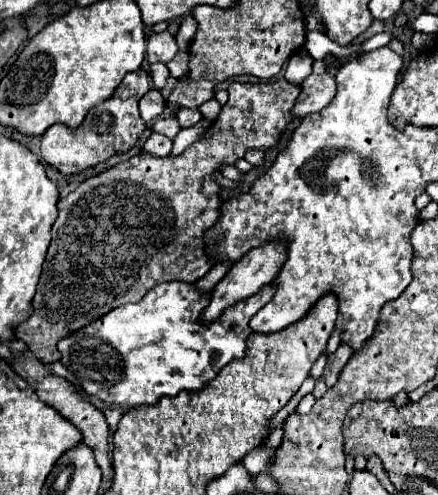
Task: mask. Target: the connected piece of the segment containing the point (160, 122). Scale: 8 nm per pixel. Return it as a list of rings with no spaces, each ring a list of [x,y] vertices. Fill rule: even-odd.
[[[159,117],[159,119],[153,121],[151,129],[157,131],[157,133],[163,133],[167,137],[175,137],[181,131],[181,125],[179,125],[179,121],[175,117],[167,117],[167,119],[165,117]]]

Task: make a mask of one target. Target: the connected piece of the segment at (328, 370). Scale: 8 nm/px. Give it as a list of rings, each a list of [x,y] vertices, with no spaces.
[[[341,345],[329,359],[327,359],[327,365],[325,365],[325,373],[323,373],[323,379],[325,379],[325,383],[327,383],[327,387],[331,389],[335,383],[337,383],[337,379],[339,379],[339,373],[343,371],[343,367],[347,365],[347,361],[351,359],[351,355],[353,355],[353,349],[349,347],[349,345]]]

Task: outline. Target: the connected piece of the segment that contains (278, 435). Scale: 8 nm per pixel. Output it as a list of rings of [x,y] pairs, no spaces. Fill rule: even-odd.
[[[283,424],[278,425],[269,435],[267,441],[257,447],[257,449],[276,449],[282,442],[283,438]]]

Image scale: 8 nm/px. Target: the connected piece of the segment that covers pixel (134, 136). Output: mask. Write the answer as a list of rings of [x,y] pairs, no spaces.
[[[139,69],[133,73],[127,73],[123,77],[123,83],[117,87],[115,95],[101,105],[93,107],[83,123],[75,129],[65,127],[65,125],[53,125],[45,135],[41,137],[41,155],[47,165],[55,167],[63,175],[75,175],[81,173],[97,163],[107,161],[113,155],[127,153],[133,149],[139,139],[143,137],[147,123],[143,125],[143,119],[139,115],[139,99],[149,91],[149,75],[147,71]]]

